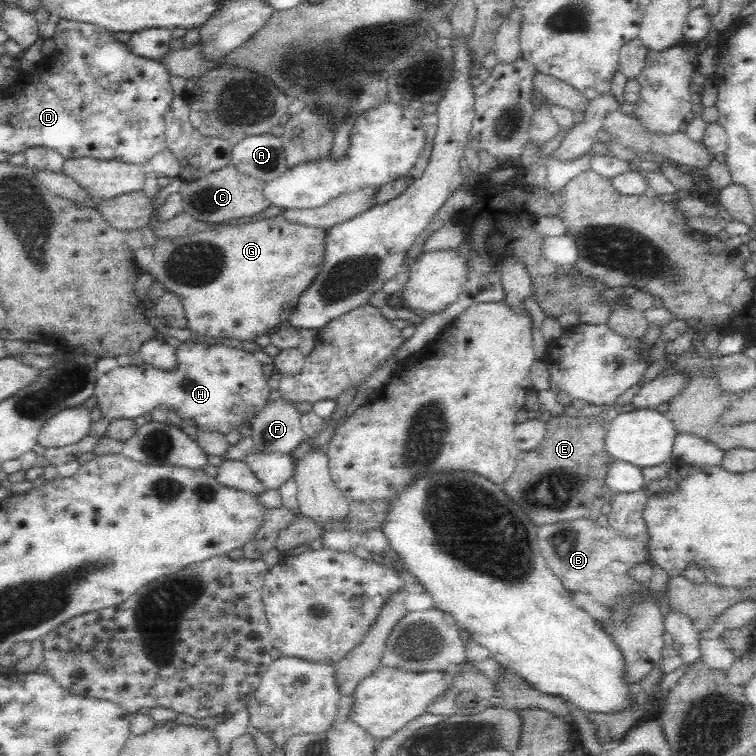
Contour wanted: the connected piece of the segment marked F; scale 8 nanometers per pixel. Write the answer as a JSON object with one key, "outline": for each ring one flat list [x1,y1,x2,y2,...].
{"outline":[[284,398,269,401,249,424,252,429,252,453,294,455,308,441,302,430,300,412,291,401]]}

